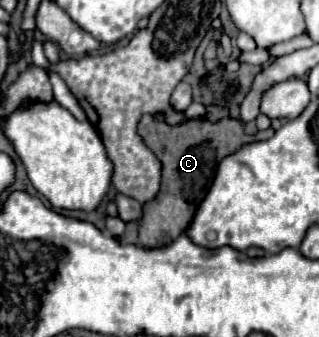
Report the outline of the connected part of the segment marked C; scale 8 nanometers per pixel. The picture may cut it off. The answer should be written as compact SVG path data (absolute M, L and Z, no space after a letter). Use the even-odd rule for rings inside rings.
M150 114L142 116L142 120L138 124L138 132L140 132L144 144L162 162L160 192L156 194L156 198L152 198L148 204L142 206L142 220L140 220L138 234L140 234L140 244L146 248L154 248L160 244L164 246L186 230L186 226L192 222L196 206L202 202L202 198L206 196L206 192L216 176L218 162L224 156L236 152L246 142L266 140L274 134L272 128L256 132L256 134L246 134L242 122L234 120L234 118L224 118L216 124L210 124L202 118L198 118L198 120L170 126L170 124L156 122Z

